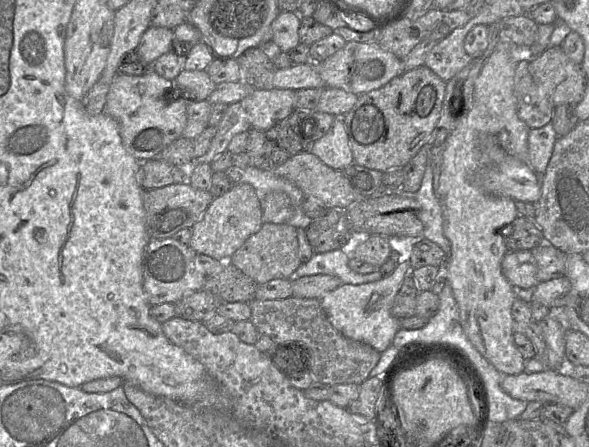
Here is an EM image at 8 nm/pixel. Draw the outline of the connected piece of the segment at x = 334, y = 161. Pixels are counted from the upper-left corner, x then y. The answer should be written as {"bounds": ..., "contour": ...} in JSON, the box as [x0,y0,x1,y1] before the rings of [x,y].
{"bounds":[309,117,353,170],"contour":[[[336,117],[328,132],[313,142],[309,151],[335,170],[343,170],[352,164],[353,153],[343,119]]]}

